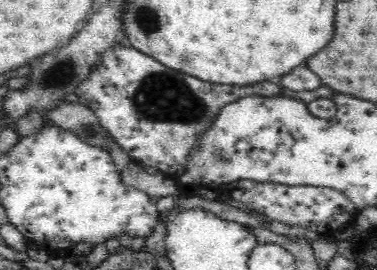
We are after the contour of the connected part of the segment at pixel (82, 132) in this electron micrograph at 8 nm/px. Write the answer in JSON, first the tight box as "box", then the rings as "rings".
{"box":[48,101,113,153],"rings":[[[62,101],[48,113],[48,119],[54,121],[54,125],[58,125],[60,129],[81,137],[88,145],[96,145],[110,153],[113,137],[100,124],[98,116],[88,105],[82,105],[79,101],[74,103]]]}

